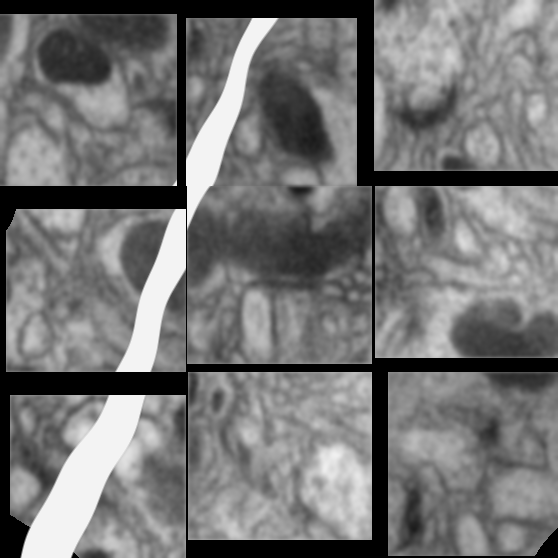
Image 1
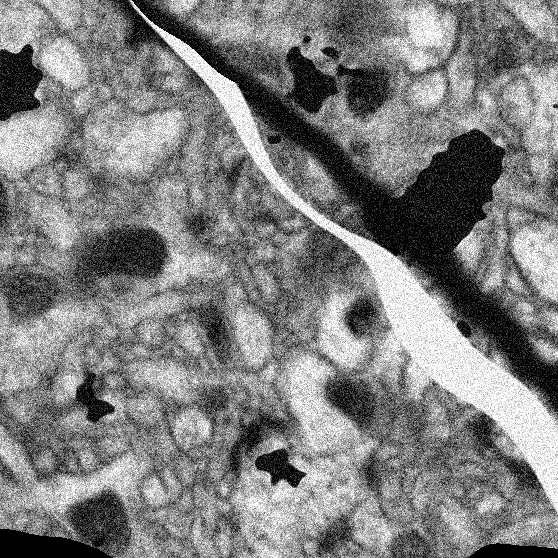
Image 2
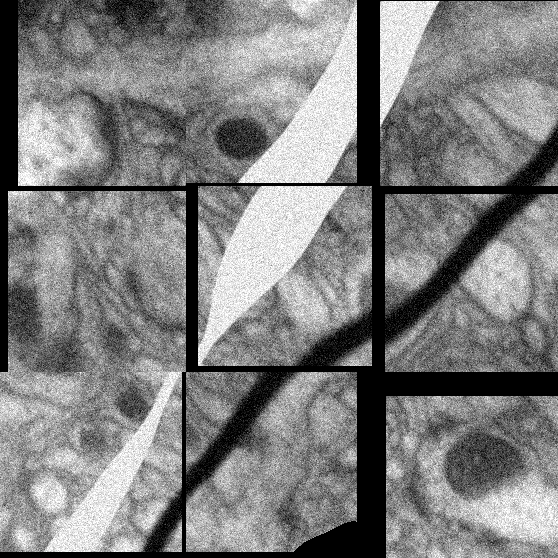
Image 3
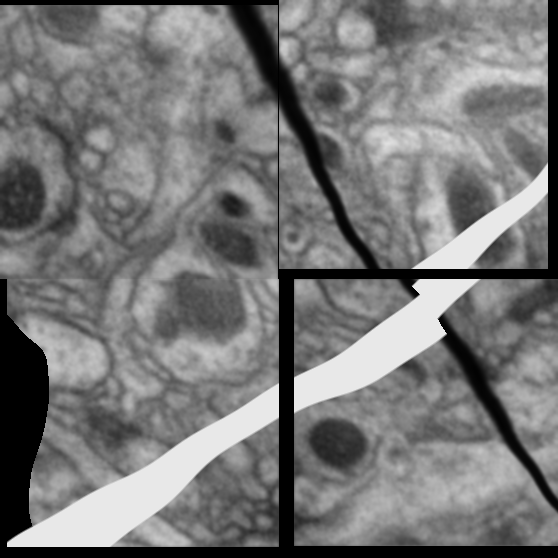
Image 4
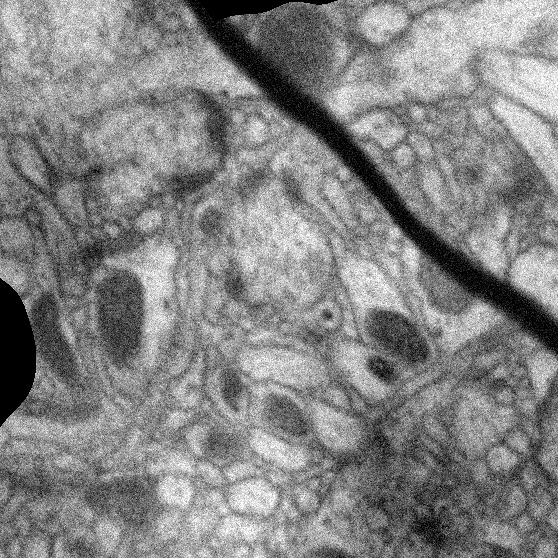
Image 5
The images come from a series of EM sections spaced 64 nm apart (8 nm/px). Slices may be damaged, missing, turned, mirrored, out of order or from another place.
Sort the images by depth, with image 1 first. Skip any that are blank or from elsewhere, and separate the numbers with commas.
1, 2, 3, 4, 5

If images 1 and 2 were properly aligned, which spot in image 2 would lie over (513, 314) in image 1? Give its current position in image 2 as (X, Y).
(119, 288)

